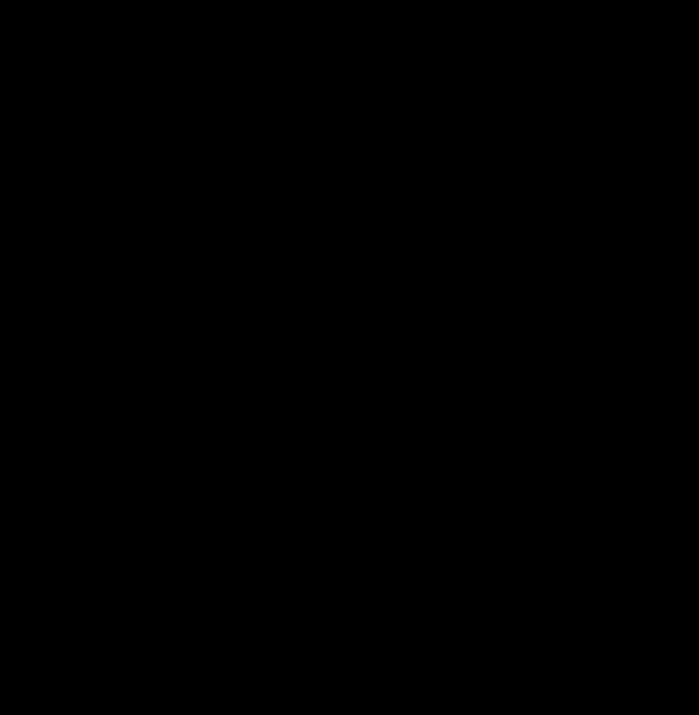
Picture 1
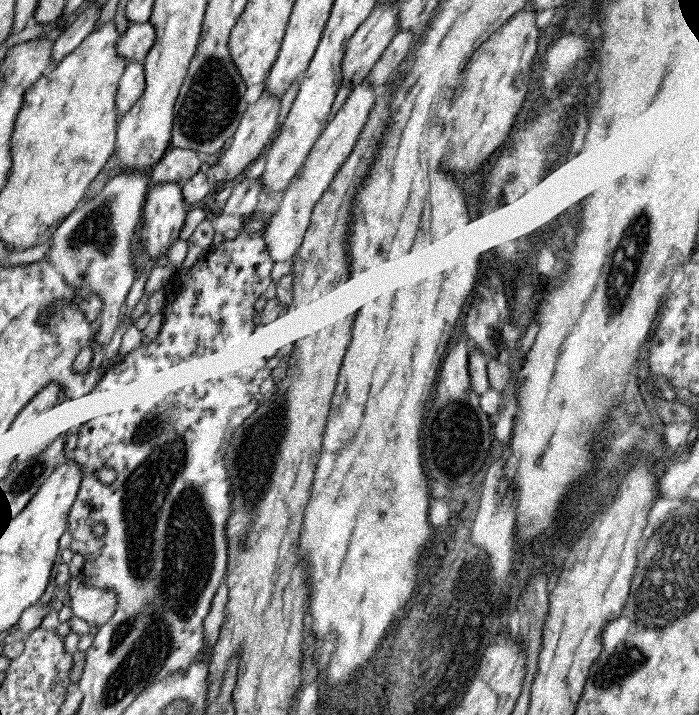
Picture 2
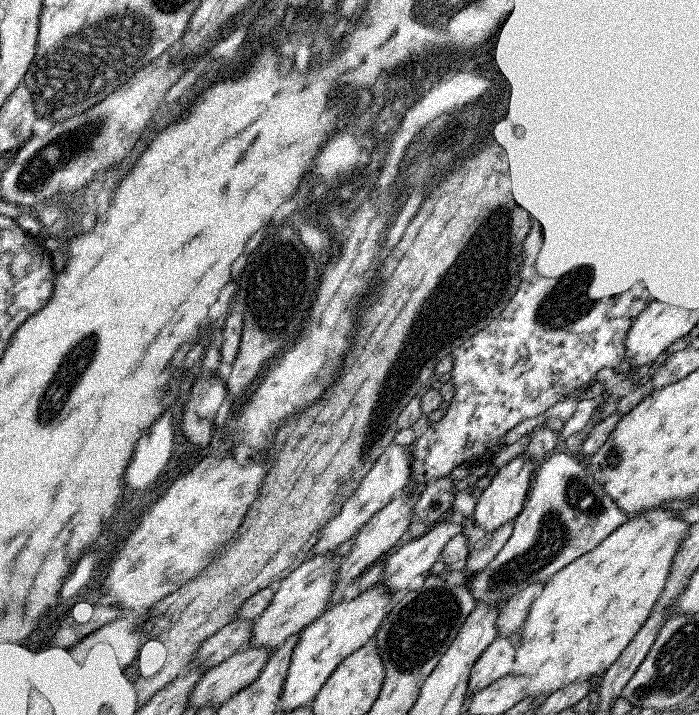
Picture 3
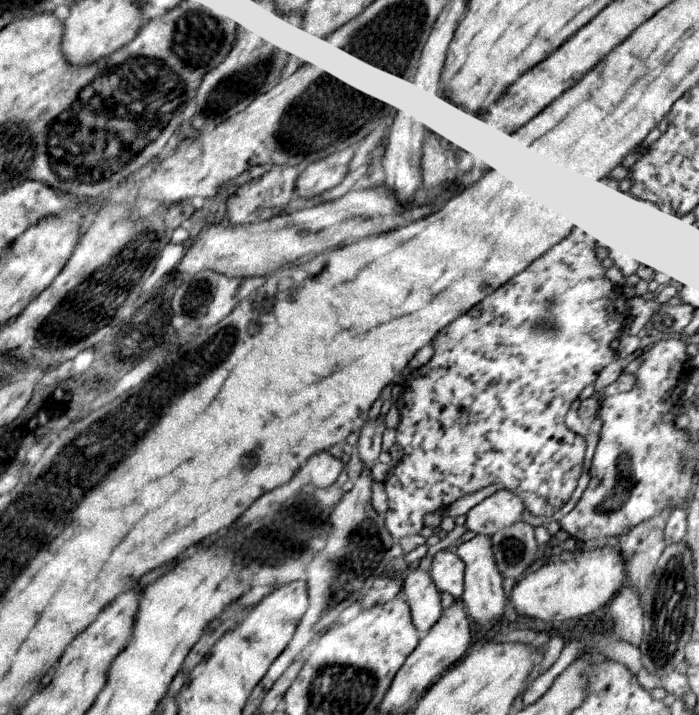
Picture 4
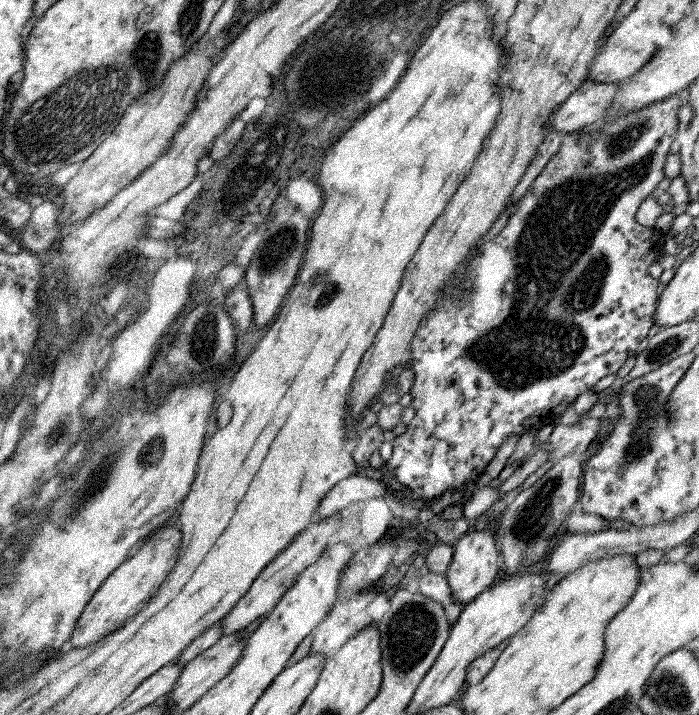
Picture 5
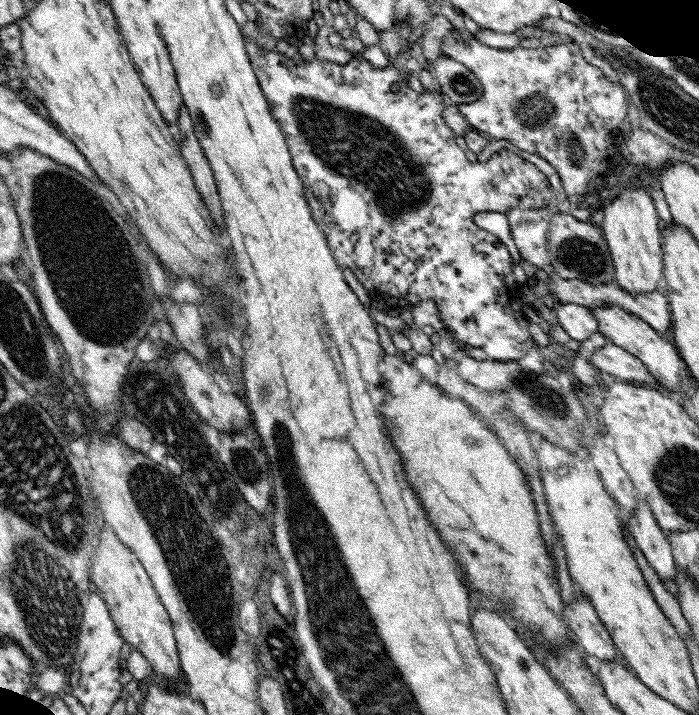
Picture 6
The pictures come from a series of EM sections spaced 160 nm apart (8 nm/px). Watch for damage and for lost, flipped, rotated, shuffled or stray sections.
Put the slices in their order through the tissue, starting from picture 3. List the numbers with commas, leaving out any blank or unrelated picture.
3, 2, 5, 6, 4

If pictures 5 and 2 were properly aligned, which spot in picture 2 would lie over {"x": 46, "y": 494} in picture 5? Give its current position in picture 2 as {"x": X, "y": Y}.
{"x": 626, "y": 181}

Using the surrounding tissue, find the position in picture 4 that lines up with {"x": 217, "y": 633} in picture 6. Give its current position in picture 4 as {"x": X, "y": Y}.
{"x": 55, "y": 331}

